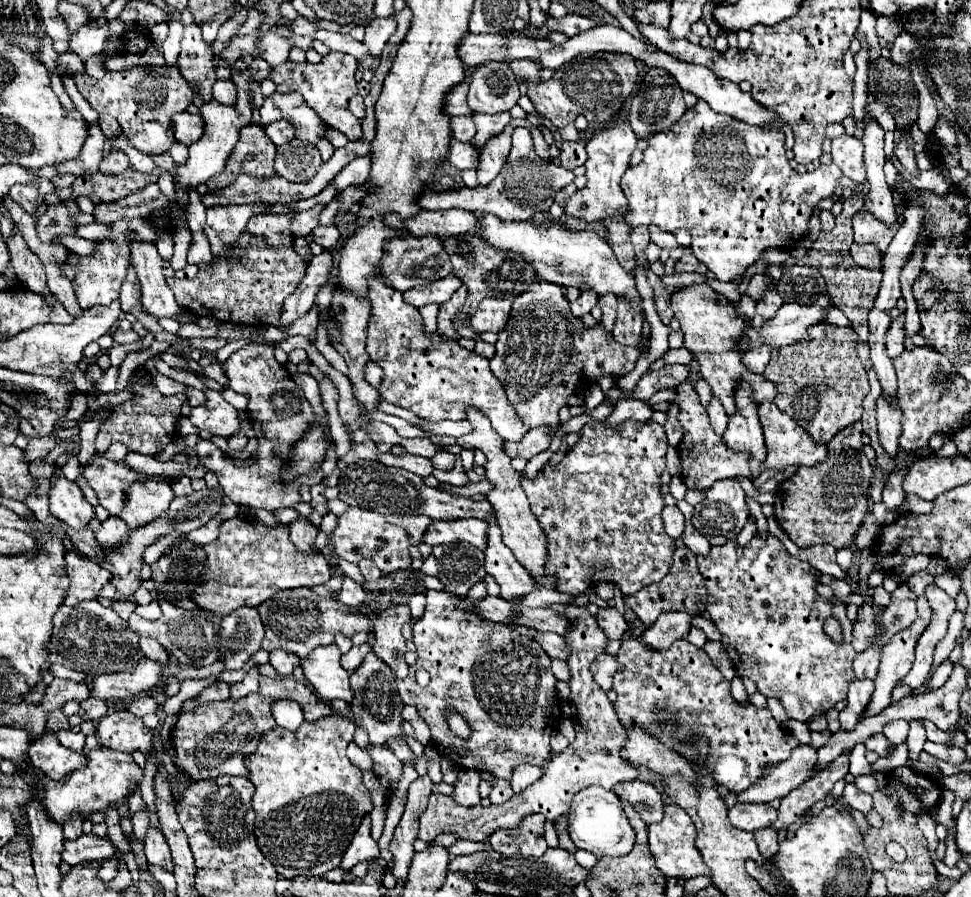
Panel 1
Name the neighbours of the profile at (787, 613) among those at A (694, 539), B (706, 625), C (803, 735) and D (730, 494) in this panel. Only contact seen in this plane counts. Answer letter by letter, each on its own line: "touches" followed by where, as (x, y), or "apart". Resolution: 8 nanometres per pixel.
A: touches (705, 554)
B: touches (717, 628)
C: touches (798, 720)
D: touches (723, 544)

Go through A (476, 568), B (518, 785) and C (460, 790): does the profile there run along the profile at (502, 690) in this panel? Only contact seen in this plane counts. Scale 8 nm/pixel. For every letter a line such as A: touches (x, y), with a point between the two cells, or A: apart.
A: touches (452, 594)
B: touches (523, 763)
C: touches (470, 768)

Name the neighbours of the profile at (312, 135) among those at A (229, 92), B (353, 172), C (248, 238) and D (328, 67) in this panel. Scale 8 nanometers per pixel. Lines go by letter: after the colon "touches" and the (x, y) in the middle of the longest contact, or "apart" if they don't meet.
A: apart
B: apart
C: apart
D: touches (305, 102)

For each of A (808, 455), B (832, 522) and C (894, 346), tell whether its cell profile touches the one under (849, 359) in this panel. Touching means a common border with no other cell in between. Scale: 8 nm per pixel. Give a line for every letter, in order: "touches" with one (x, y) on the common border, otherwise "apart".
A: touches (797, 424)
B: touches (840, 430)
C: apart

